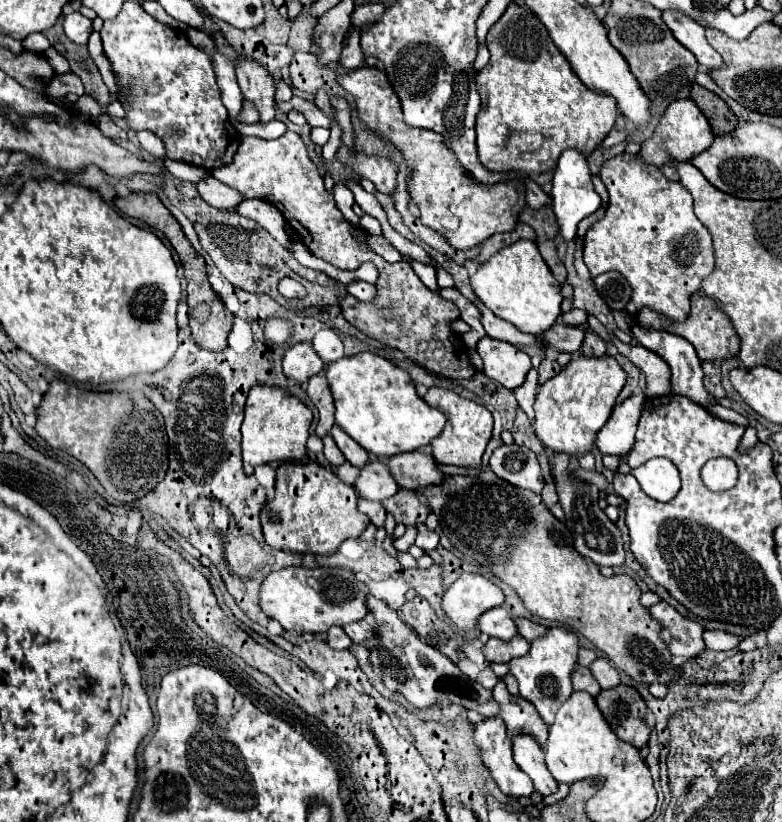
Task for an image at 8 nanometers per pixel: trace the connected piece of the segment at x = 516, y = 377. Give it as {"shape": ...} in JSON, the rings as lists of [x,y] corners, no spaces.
{"shape":[[[490,336],[478,342],[478,354],[484,362],[484,374],[488,378],[494,378],[508,390],[520,388],[526,380],[528,370],[532,368],[530,356],[526,352],[522,352],[514,344],[494,340]]]}

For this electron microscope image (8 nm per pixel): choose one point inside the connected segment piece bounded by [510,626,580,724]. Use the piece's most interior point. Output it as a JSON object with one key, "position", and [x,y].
{"position":[544,673]}

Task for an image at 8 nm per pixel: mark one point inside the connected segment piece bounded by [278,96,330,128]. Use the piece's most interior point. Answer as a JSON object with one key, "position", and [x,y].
{"position":[316,117]}

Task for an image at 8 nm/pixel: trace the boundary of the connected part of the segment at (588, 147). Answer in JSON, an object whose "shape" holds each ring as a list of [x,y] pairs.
{"shape":[[[510,2],[500,20],[490,28],[486,46],[490,50],[490,62],[476,74],[476,88],[482,98],[482,110],[476,118],[476,136],[480,162],[488,170],[512,170],[526,176],[540,174],[556,168],[556,162],[566,148],[578,148],[590,154],[602,144],[616,122],[616,100],[608,94],[596,94],[580,82],[564,54],[550,40],[546,26],[530,8]]]}

